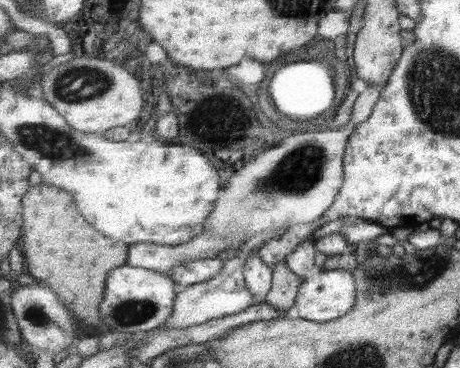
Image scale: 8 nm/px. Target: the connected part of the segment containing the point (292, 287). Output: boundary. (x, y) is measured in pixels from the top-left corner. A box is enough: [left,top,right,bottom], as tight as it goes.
[266,263,307,313]

